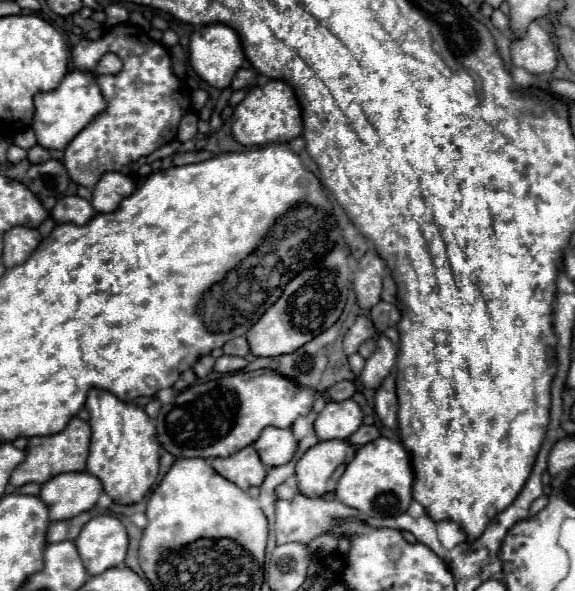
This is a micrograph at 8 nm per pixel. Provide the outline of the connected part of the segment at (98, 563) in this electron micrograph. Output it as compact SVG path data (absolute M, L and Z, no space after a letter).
M97 515L75 539L77 551L89 575L99 575L123 563L127 553L125 525L113 515Z

